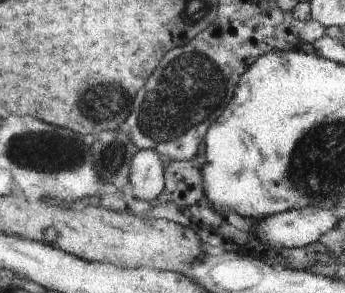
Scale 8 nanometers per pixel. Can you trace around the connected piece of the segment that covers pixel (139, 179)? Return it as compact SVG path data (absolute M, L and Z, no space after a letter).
M155 150L137 151L129 168L129 182L134 198L150 202L161 196L166 188L164 163Z

